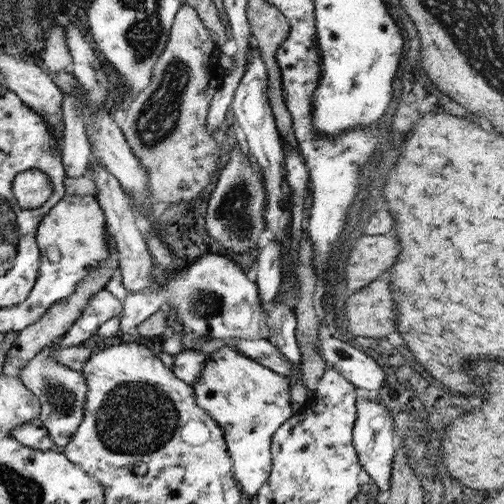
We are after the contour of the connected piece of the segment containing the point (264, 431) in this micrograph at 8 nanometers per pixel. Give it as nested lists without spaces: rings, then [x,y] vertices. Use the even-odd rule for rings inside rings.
[[[224,345],[209,354],[200,379],[196,382],[193,387],[197,403],[206,409],[206,412],[209,412],[209,415],[217,420],[223,429],[228,451],[233,459],[233,471],[236,473],[237,484],[241,487],[242,493],[253,499],[272,474],[273,436],[281,424],[295,414],[292,405],[293,397],[290,392],[290,380],[274,372],[273,369],[266,368],[266,365],[258,364],[258,361],[247,357],[236,347]]]

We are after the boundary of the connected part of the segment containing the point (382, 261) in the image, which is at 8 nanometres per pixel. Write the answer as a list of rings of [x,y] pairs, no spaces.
[[[362,236],[352,246],[350,257],[346,260],[346,286],[349,291],[356,291],[374,282],[378,276],[382,276],[386,270],[392,268],[396,256],[402,252],[400,240],[396,236]]]

